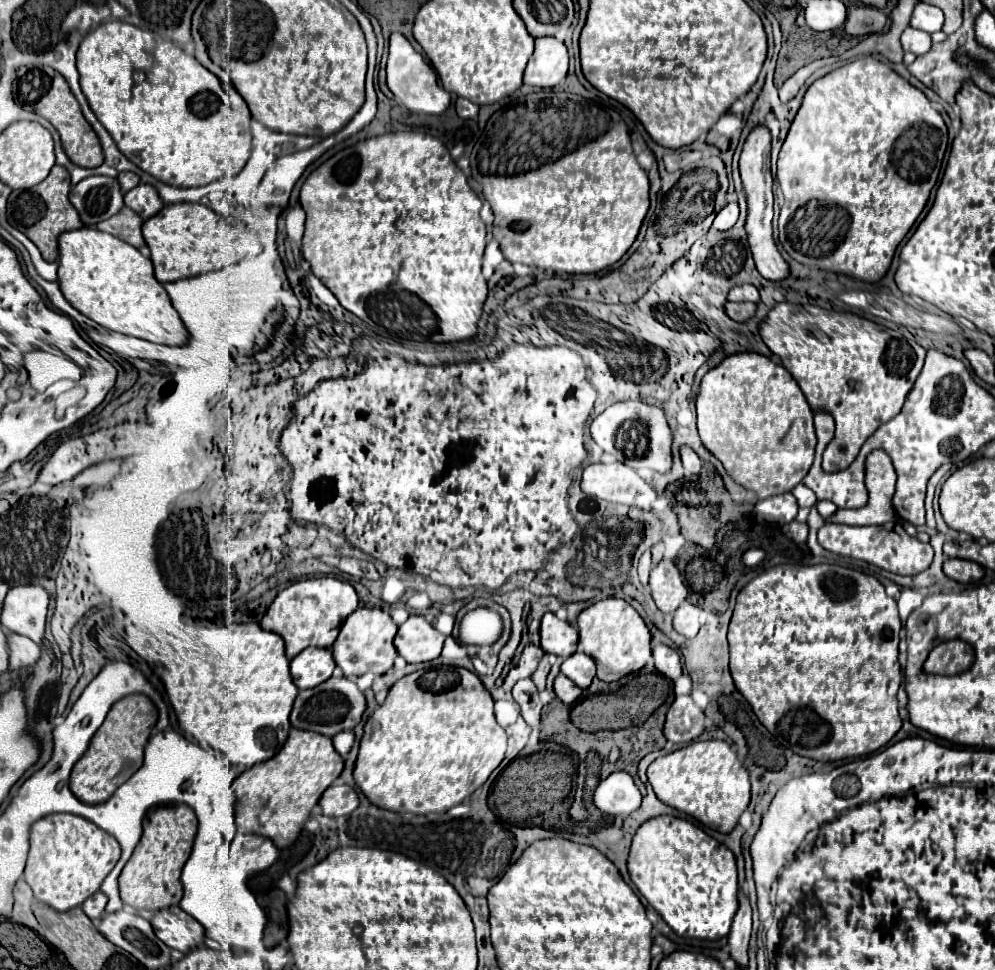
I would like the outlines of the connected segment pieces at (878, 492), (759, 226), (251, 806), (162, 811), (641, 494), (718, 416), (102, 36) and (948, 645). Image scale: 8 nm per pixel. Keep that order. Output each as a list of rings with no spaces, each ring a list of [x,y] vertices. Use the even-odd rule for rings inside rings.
[[[874,450],[870,452],[866,460],[866,488],[870,494],[870,500],[864,508],[856,510],[838,510],[832,518],[832,522],[840,524],[886,524],[894,518],[892,508],[892,496],[896,486],[896,472],[886,452]]]
[[[756,126],[746,138],[742,156],[740,156],[740,176],[748,202],[748,216],[744,230],[748,234],[748,246],[756,262],[758,272],[766,280],[782,280],[788,276],[788,264],[782,260],[774,238],[772,238],[772,176],[770,176],[770,132],[764,126]]]
[[[292,728],[286,744],[282,746],[282,750],[274,758],[248,768],[246,772],[242,772],[234,780],[236,828],[238,828],[238,832],[240,834],[266,836],[266,838],[274,840],[278,848],[292,846],[296,842],[296,838],[300,836],[306,820],[310,818],[312,808],[318,804],[318,798],[322,798],[324,790],[340,776],[342,768],[344,768],[344,760],[334,750],[332,740],[328,736],[322,736],[322,734],[316,734],[316,732],[310,732],[310,730]]]
[[[170,804],[154,808],[144,822],[142,838],[124,866],[118,882],[120,882],[120,898],[124,904],[136,910],[162,910],[174,906],[182,898],[182,882],[180,872],[190,858],[194,836],[198,830],[198,820],[194,810],[184,804]]]
[[[604,452],[600,457],[600,461],[596,463],[586,464],[583,462],[583,471],[582,474],[582,490],[590,496],[596,496],[596,498],[602,498],[602,500],[608,500],[608,502],[616,502],[616,504],[624,504],[624,506],[636,506],[636,508],[642,508],[642,510],[652,510],[652,502],[656,500],[656,490],[655,486],[652,485],[653,475],[656,473],[656,470],[652,468],[646,468],[646,481],[642,480],[628,464],[624,466],[616,456]],[[586,468],[586,470],[584,470]],[[651,475],[651,476],[647,476]],[[650,485],[653,487],[650,488]]]
[[[756,352],[732,354],[702,378],[696,408],[702,444],[722,462],[734,482],[752,488],[760,498],[790,492],[808,474],[816,446],[812,410],[796,380],[784,370],[784,366],[774,364],[770,358]]]
[[[110,20],[82,40],[78,48],[78,72],[90,108],[110,132],[120,152],[138,168],[156,176],[156,180],[180,188],[204,186],[222,176],[236,176],[248,162],[252,140],[248,118],[232,112],[218,76],[206,70],[194,56],[184,54],[178,44],[134,24]]]
[[[948,640],[938,644],[923,664],[926,674],[956,676],[974,664],[974,648],[964,640]],[[930,668],[930,670],[928,670]]]

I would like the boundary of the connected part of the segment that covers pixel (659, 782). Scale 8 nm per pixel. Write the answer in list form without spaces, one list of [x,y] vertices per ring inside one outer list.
[[[722,740],[692,742],[672,754],[656,758],[648,766],[648,782],[664,804],[694,816],[704,826],[722,834],[734,830],[740,814],[750,804],[748,770],[744,770],[736,752]]]

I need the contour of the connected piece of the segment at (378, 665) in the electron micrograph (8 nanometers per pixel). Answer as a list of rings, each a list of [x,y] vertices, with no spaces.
[[[358,608],[348,620],[342,624],[336,642],[332,644],[332,654],[336,664],[342,668],[346,678],[362,676],[362,674],[386,674],[394,666],[394,658],[398,656],[394,646],[394,636],[398,632],[396,622],[382,608]]]

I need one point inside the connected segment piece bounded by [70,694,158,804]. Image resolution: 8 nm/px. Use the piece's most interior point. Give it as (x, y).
(116, 751)

